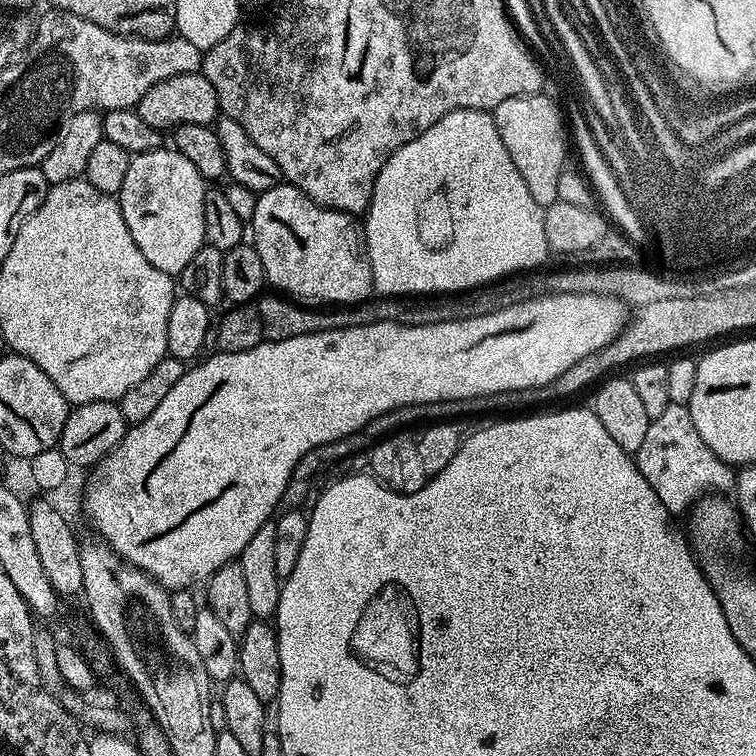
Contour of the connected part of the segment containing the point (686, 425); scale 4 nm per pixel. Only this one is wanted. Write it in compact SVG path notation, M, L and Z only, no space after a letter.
M672 404L661 417L649 421L645 441L634 454L639 472L674 516L687 513L697 501L724 494L735 485L735 469L703 442L687 405Z

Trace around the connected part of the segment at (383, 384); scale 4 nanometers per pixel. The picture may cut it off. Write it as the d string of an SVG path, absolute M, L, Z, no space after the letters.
M558 292L546 296L538 296L535 298L521 298L513 303L497 307L495 310L484 310L481 316L468 316L465 320L440 320L437 324L427 324L421 322L418 324L406 324L397 322L395 324L392 318L387 320L379 320L370 326L350 326L342 330L326 330L318 334L302 334L298 338L282 338L281 340L265 340L263 344L254 346L253 349L244 350L242 353L224 353L217 351L216 356L212 356L209 360L201 359L199 362L193 363L183 374L182 378L178 378L178 383L170 389L170 394L166 394L166 398L158 405L158 410L154 410L154 414L150 414L150 418L146 418L146 422L138 422L131 425L125 431L123 438L118 442L118 446L112 452L107 452L95 464L95 466L87 473L88 485L84 488L84 512L88 515L90 523L96 527L95 535L99 537L103 543L110 545L113 552L118 553L123 560L132 564L138 570L142 570L147 576L151 576L153 580L157 580L163 588L169 590L188 590L193 586L191 584L203 585L212 575L222 566L233 563L239 557L240 552L246 546L246 542L250 542L250 538L254 538L254 534L258 534L258 530L263 524L269 523L273 519L274 511L272 507L279 502L284 496L284 491L287 490L288 484L293 483L292 475L294 468L298 465L298 460L304 454L314 450L315 447L325 446L326 443L334 443L337 440L346 438L347 435L352 435L355 432L362 432L368 424L378 419L382 414L393 412L395 408L414 408L426 404L449 404L452 400L473 400L479 396L493 396L494 394L502 394L503 392L517 392L518 390L530 390L531 388L547 388L555 382L559 376L566 374L566 370L570 370L570 366L574 366L574 362L582 362L582 358L586 358L590 354L594 354L598 350L602 350L615 336L620 333L621 328L626 323L626 312L624 316L624 308L626 309L625 301L618 300L614 296L595 296L589 292L582 294L574 294L573 292Z

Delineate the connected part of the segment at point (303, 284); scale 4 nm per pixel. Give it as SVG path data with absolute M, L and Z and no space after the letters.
M282 182L257 195L250 240L262 258L265 281L297 301L355 306L373 295L372 263L357 217L315 204L293 184Z

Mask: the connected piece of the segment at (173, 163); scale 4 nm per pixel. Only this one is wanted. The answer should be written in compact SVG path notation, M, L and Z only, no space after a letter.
M161 146L158 150L150 150L146 154L138 154L132 157L130 170L126 170L126 179L122 181L122 190L118 193L118 203L122 210L122 218L126 218L126 226L130 230L130 238L134 238L138 250L142 250L142 254L146 254L146 262L150 262L150 266L158 266L158 270L167 272L169 276L176 278L179 277L180 271L186 266L186 262L190 262L190 258L194 258L194 254L198 254L198 250L206 242L204 238L205 191L205 178L202 174L198 174L198 169L194 166L194 162L190 162L190 158L186 158L181 152L176 151L171 146Z

